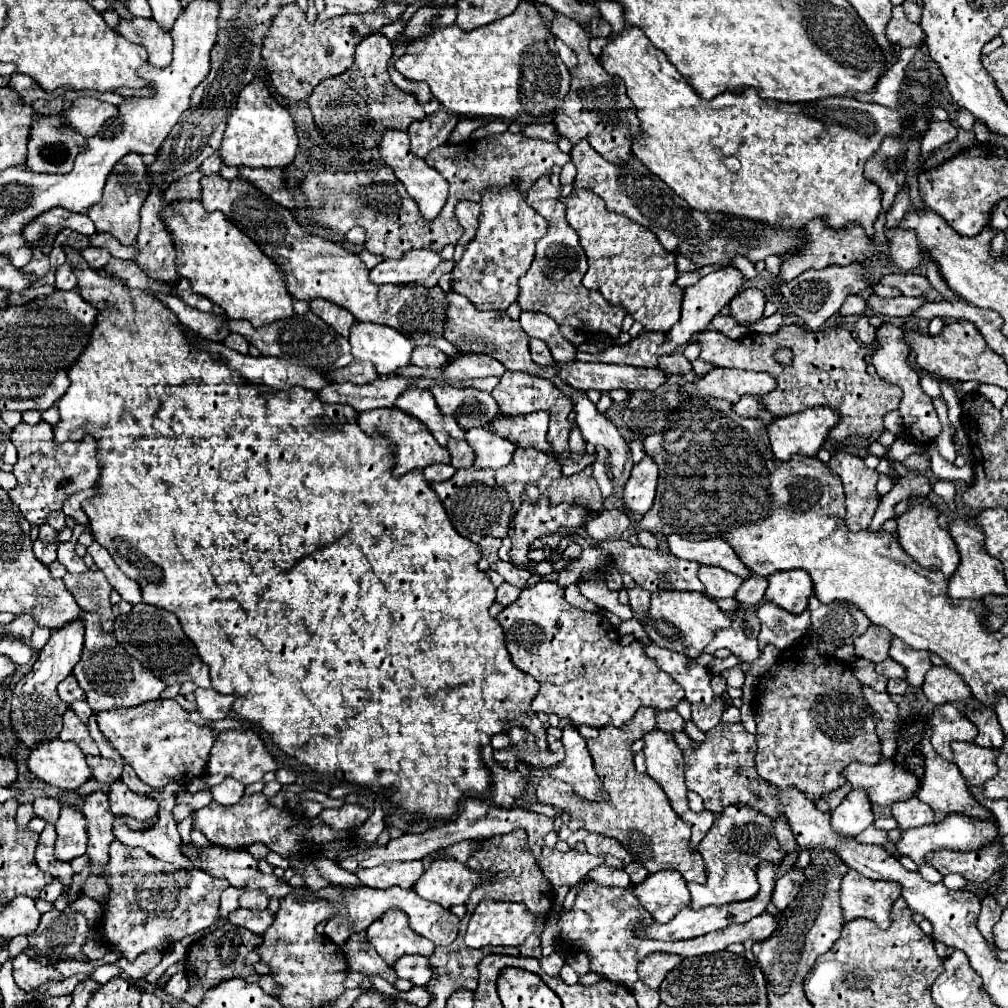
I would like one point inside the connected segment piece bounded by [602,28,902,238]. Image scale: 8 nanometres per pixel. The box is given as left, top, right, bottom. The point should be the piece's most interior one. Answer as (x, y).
(776, 163)

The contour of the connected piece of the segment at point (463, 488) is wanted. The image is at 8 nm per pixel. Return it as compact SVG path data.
M476 468L458 470L456 476L452 476L452 480L432 484L432 490L442 500L448 512L448 518L460 536L478 544L478 540L486 536L504 538L508 534L508 520L512 516L512 504L504 488L496 484L494 470L476 470Z

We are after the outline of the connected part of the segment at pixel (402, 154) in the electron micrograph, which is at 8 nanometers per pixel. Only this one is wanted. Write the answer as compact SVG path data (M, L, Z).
M396 130L384 132L382 144L380 144L380 154L382 154L384 162L394 170L396 178L406 186L408 194L416 200L422 218L424 220L434 220L440 214L440 210L444 208L444 204L446 204L448 182L434 168L430 168L424 158L410 152L410 140L408 140L406 132L396 132Z

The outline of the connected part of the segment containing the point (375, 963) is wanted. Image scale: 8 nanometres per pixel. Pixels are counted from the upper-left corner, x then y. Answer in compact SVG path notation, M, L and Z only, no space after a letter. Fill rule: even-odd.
M364 932L352 934L350 940L346 942L346 956L348 956L350 972L380 974L386 982L396 984L398 980L396 972L388 964L384 964L384 960L380 960L378 952L374 952L372 948L368 948L368 944L362 944L362 942L364 942Z

